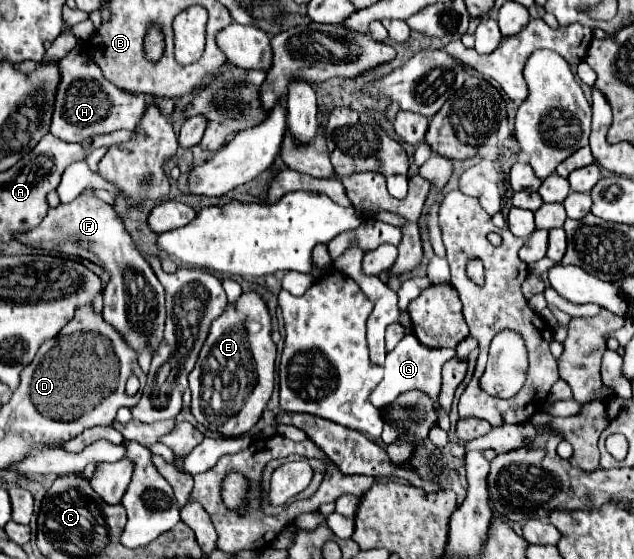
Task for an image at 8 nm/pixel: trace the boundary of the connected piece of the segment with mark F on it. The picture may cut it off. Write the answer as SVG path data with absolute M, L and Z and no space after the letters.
M86 190L74 202L50 208L40 226L16 238L32 248L60 250L70 256L88 258L106 266L110 280L104 288L104 320L122 334L134 352L140 354L150 348L150 352L156 354L156 348L164 340L164 288L150 264L136 250L122 220L106 202L94 198L90 190Z

